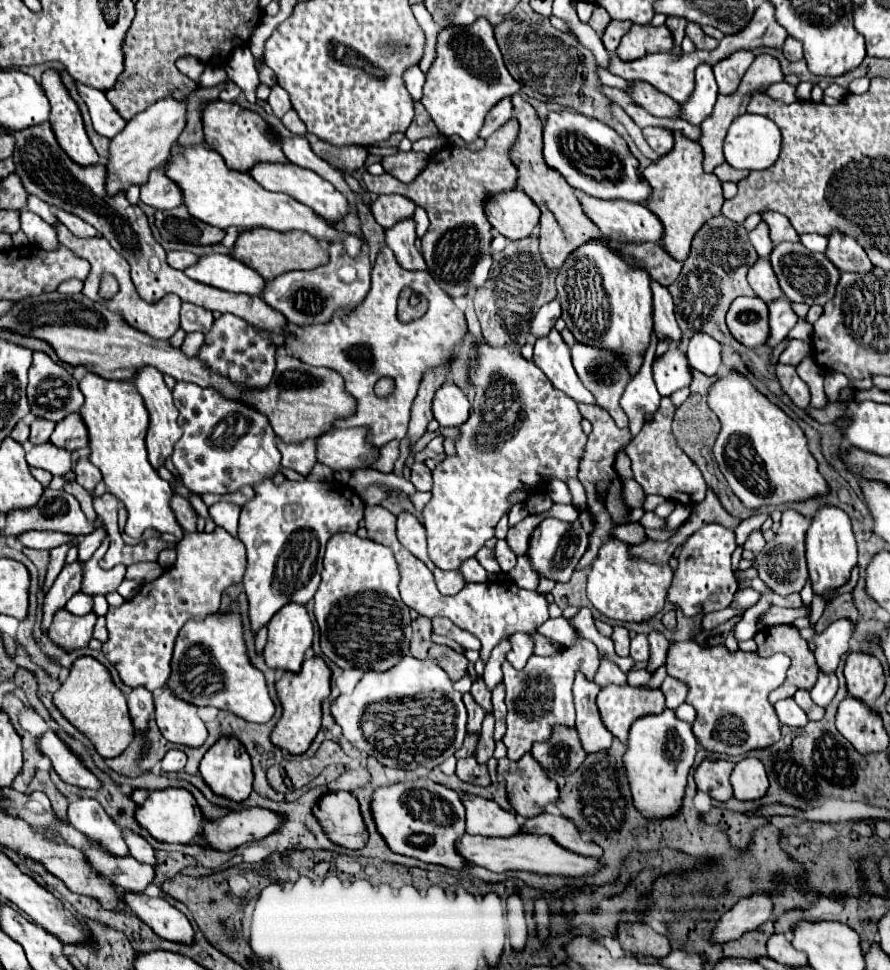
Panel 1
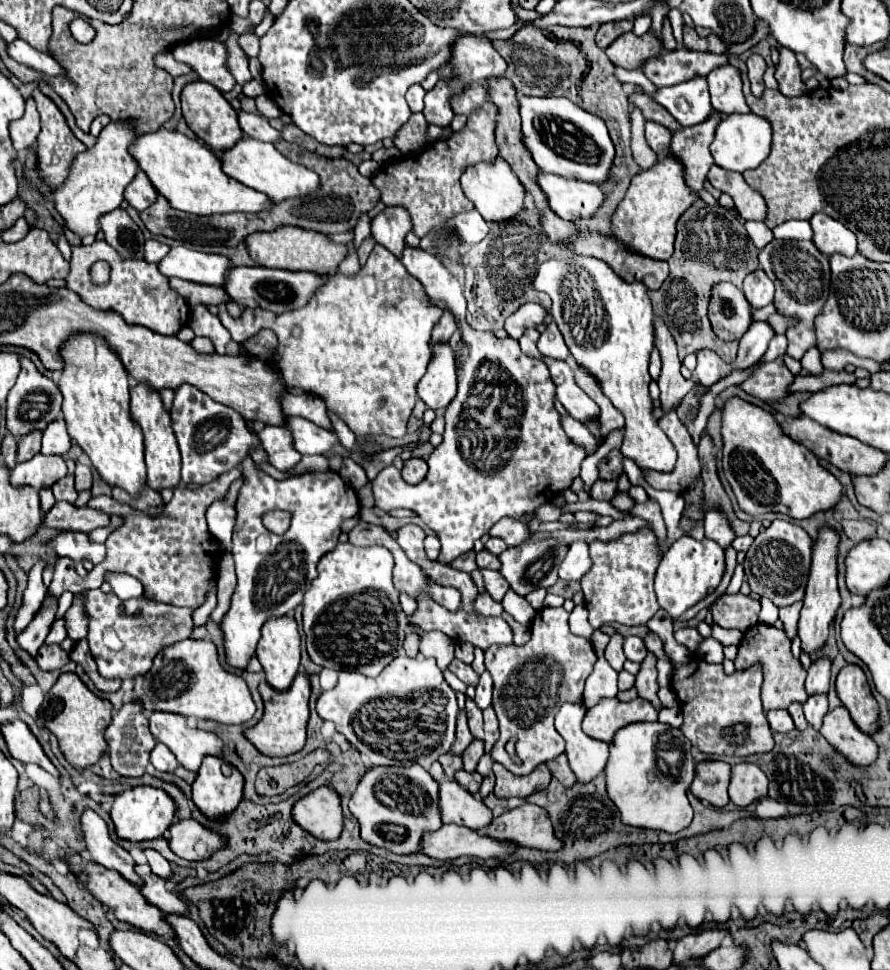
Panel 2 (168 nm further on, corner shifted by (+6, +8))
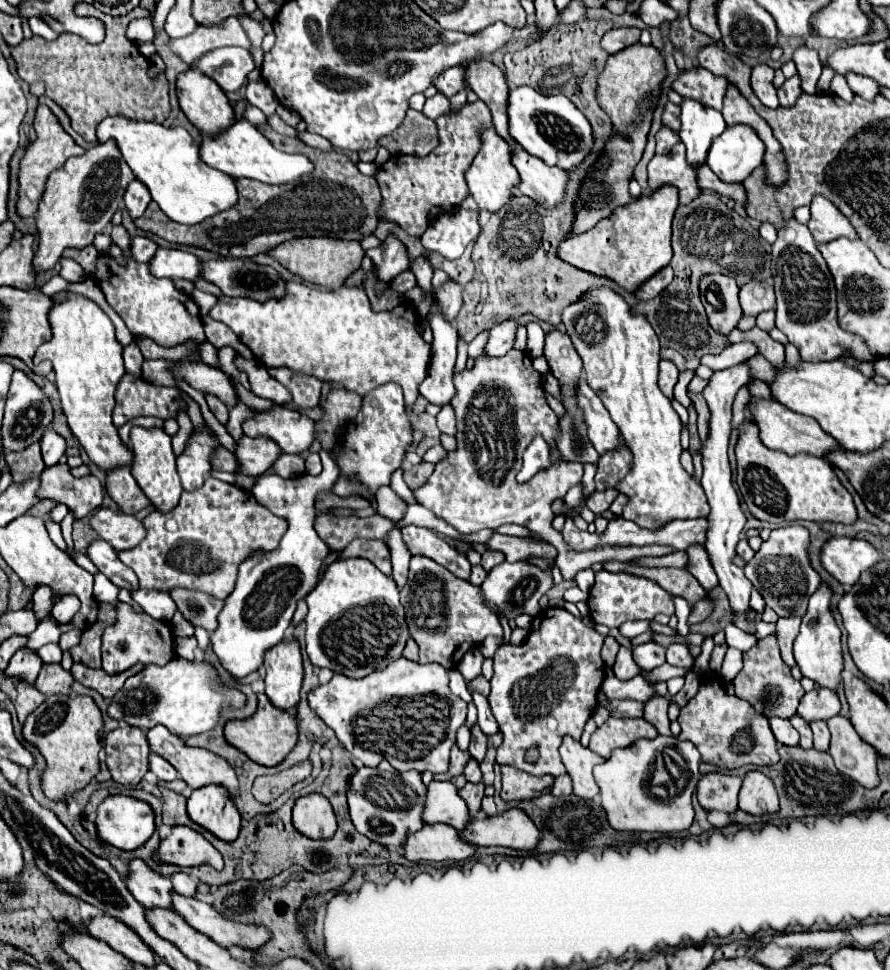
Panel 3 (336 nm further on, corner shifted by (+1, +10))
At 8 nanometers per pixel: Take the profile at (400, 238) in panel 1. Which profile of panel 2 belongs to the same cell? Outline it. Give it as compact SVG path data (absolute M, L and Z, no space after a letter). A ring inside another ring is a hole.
M406 244L400 260L404 268L426 286L430 298L446 304L448 312L458 324L462 334L456 350L458 394L446 408L444 442L430 454L426 478L416 486L404 486L400 472L394 470L394 466L386 466L372 480L372 492L380 510L390 512L396 508L410 508L418 512L418 516L434 530L442 544L438 562L448 564L466 550L472 550L474 542L482 538L482 534L486 534L502 516L522 516L526 512L534 512L540 504L552 500L560 490L568 488L570 482L580 474L580 462L586 458L586 452L584 448L576 446L562 428L562 416L554 408L556 386L550 380L546 364L522 354L518 340L500 340L492 332L474 330L466 322L466 298L462 294L462 286L434 254Z

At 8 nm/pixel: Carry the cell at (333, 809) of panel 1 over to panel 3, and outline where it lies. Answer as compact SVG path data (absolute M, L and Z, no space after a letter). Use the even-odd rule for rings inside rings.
M307 794L295 800L293 826L307 838L331 838L337 828L337 820L329 800L323 794Z

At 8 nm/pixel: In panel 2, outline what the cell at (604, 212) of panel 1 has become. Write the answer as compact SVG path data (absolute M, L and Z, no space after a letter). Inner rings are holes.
M538 174L538 184L550 198L550 208L564 220L592 218L604 204L606 194L598 184L566 180L556 174Z

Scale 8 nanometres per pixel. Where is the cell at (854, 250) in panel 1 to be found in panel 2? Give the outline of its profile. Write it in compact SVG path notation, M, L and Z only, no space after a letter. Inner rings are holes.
M814 214L810 220L812 230L814 230L814 244L822 254L842 254L842 256L854 256L858 254L858 242L856 236L838 220L830 218L828 214Z

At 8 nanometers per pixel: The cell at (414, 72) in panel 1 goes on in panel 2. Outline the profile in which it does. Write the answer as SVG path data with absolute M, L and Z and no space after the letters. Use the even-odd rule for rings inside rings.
M414 84L414 86L408 88L408 92L406 92L406 100L408 100L412 112L422 112L422 108L424 108L424 104L422 104L424 94L426 94L426 90L424 90L420 84Z

